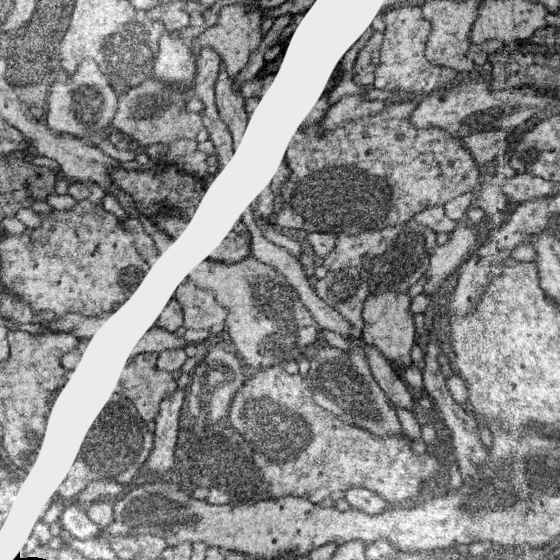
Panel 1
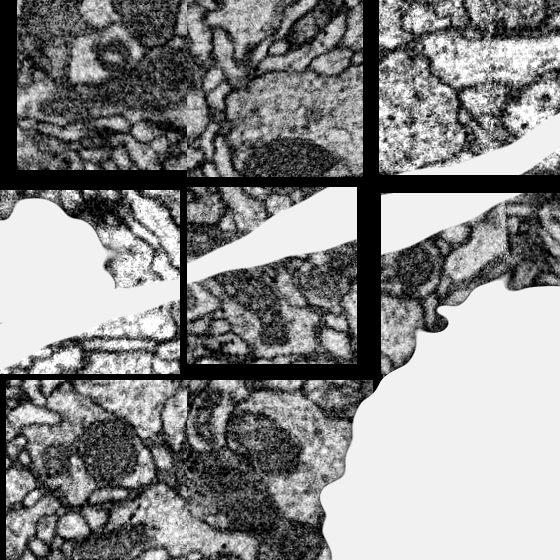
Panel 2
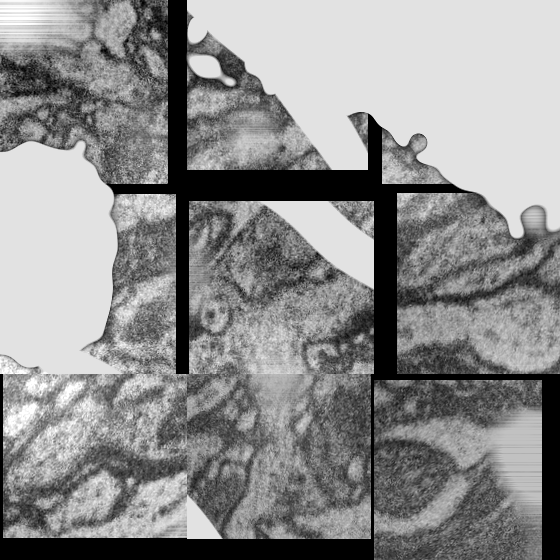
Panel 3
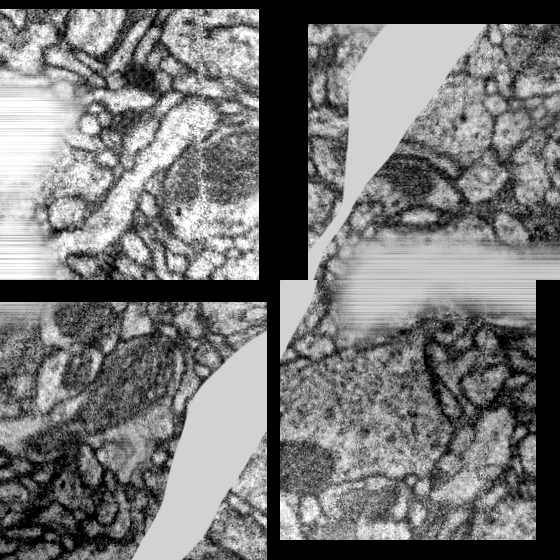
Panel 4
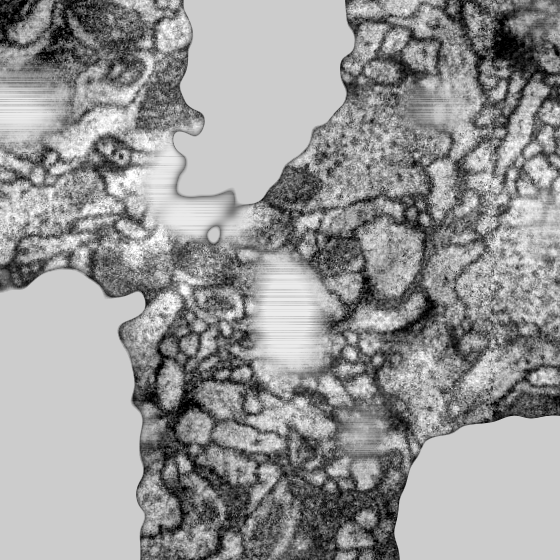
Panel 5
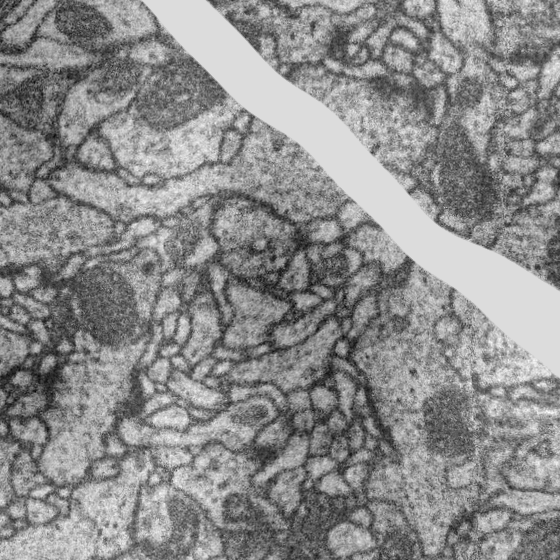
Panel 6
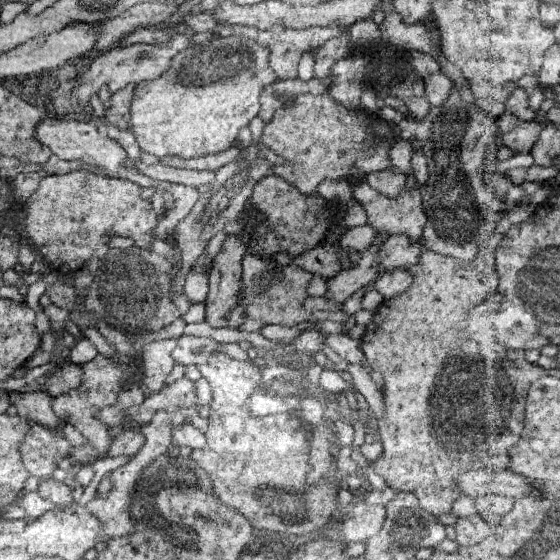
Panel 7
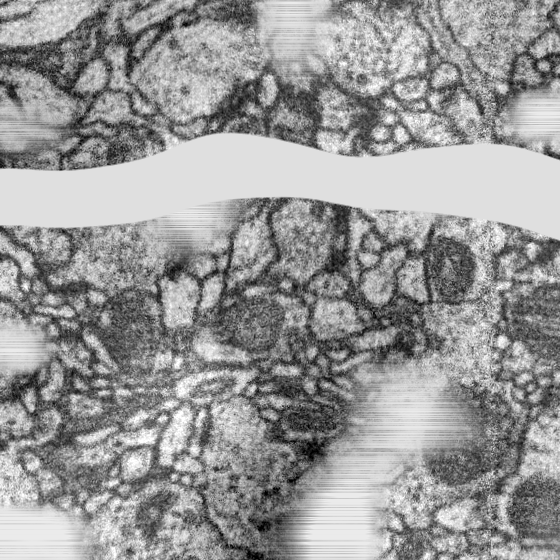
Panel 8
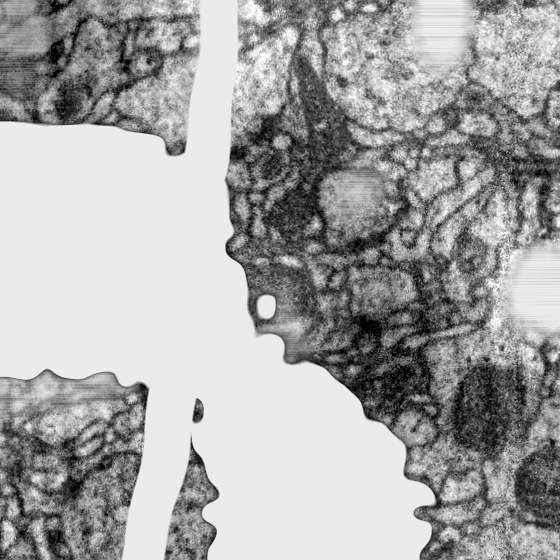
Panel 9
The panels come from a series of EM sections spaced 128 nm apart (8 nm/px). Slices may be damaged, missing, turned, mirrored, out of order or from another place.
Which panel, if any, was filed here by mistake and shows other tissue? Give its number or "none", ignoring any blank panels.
3

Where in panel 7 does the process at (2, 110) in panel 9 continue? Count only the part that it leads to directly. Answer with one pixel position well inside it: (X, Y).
(82, 142)

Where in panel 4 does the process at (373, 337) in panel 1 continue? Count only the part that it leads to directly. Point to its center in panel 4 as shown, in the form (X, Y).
(99, 13)

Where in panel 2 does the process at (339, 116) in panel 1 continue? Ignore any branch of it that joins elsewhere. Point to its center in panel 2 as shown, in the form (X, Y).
(333, 63)

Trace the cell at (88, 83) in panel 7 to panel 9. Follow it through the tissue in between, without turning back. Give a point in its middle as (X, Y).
(166, 35)

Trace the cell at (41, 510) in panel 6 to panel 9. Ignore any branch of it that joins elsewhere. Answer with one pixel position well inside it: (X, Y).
(49, 482)

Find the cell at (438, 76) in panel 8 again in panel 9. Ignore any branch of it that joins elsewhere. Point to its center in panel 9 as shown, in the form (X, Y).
(479, 125)

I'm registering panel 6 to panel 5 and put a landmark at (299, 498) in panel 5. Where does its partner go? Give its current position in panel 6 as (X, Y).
(286, 514)

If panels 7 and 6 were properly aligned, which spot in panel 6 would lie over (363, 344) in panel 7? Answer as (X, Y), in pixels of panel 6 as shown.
(354, 355)

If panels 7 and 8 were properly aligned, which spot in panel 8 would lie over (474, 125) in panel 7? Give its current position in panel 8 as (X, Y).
(474, 93)

